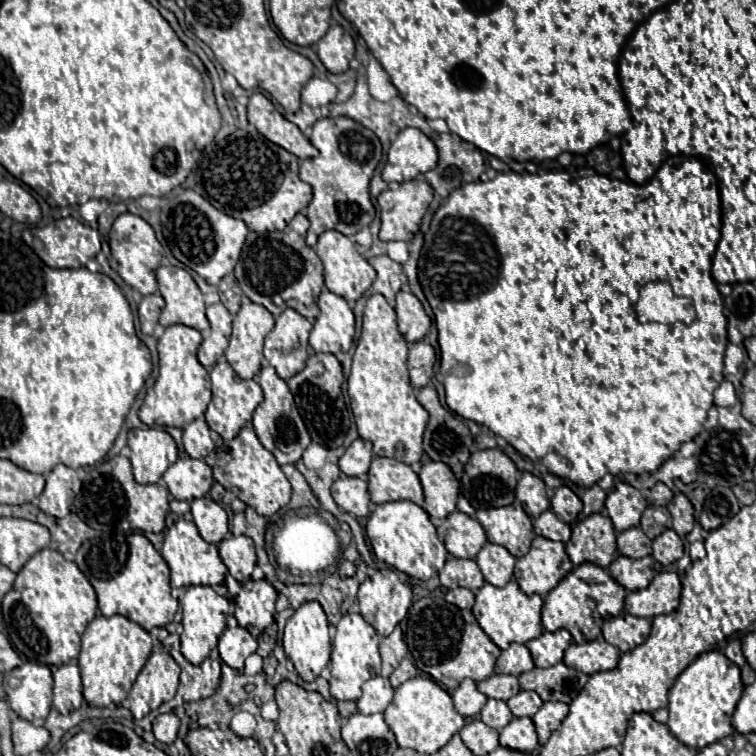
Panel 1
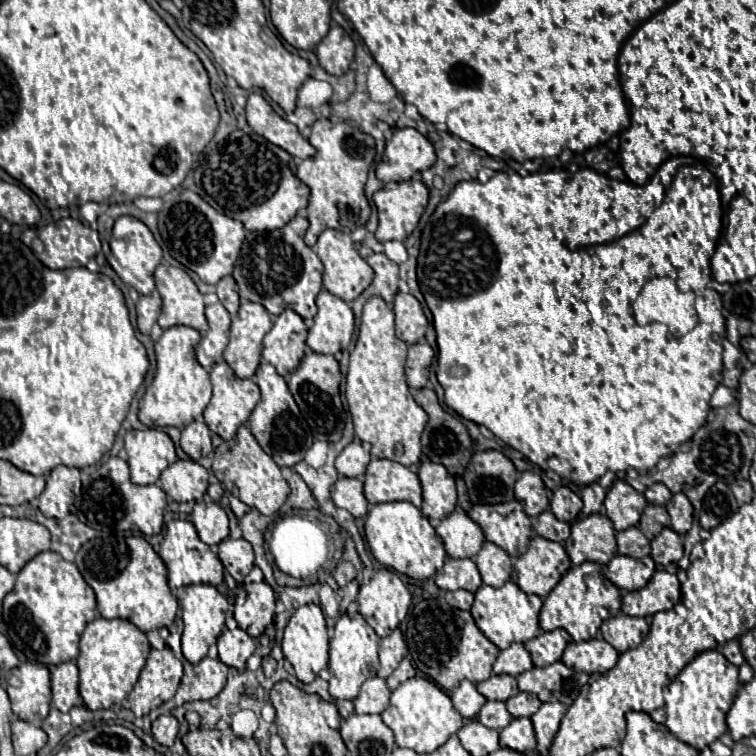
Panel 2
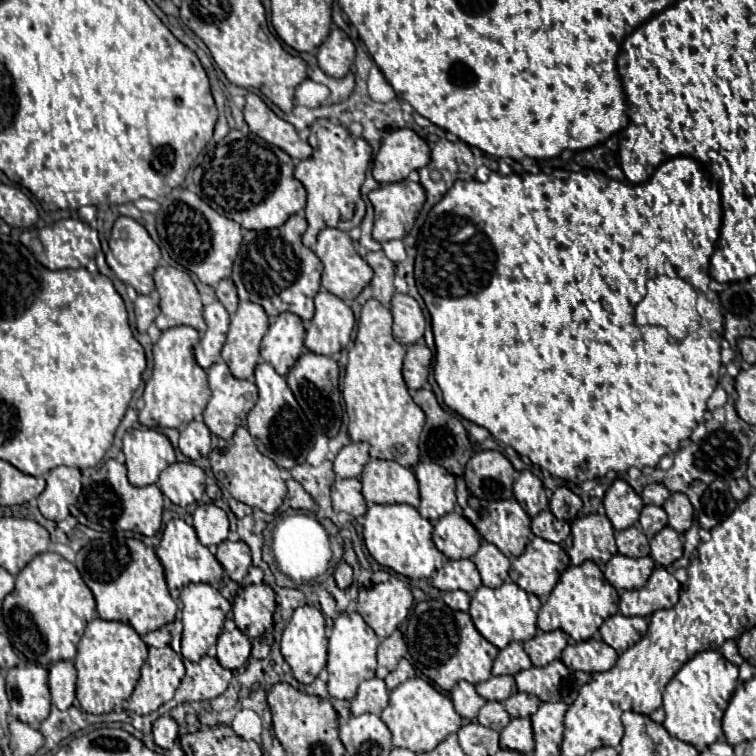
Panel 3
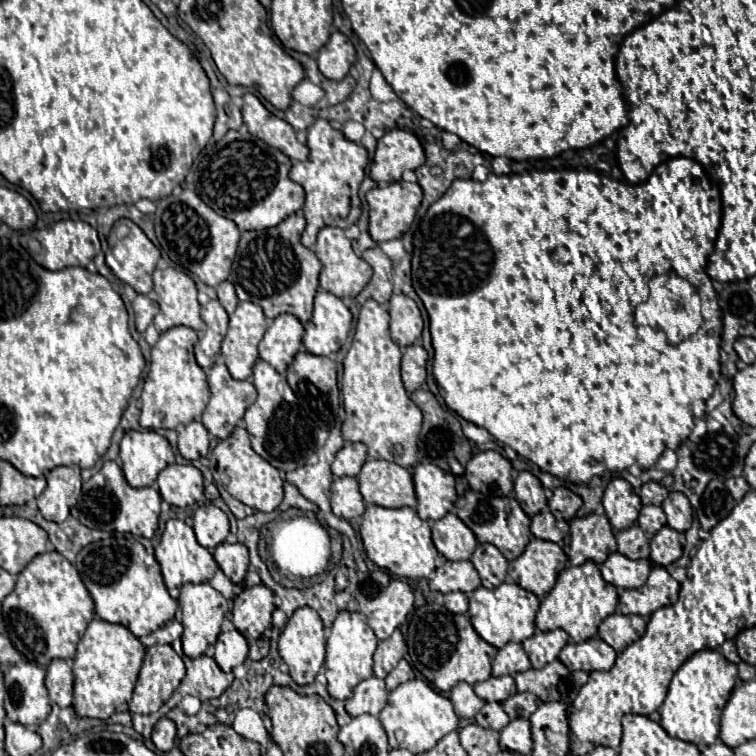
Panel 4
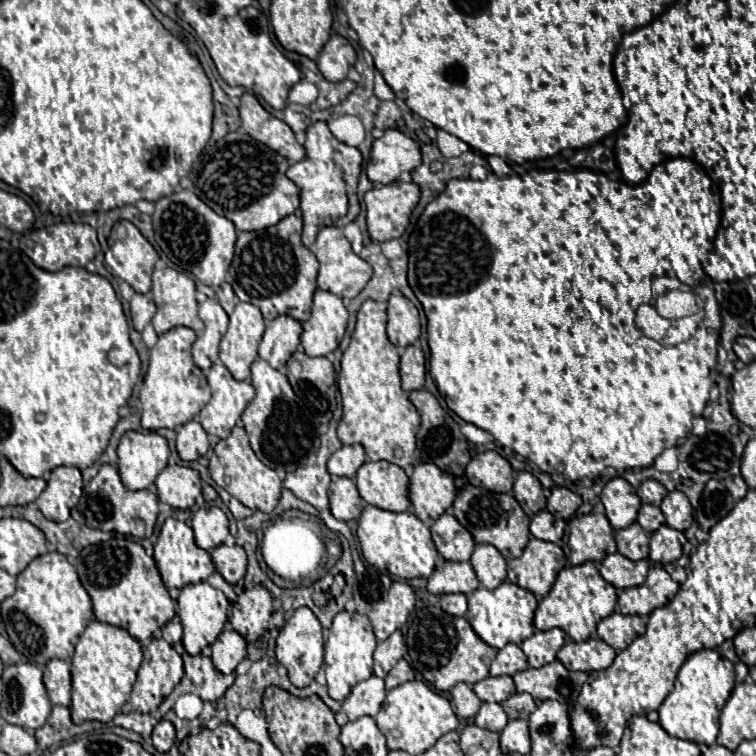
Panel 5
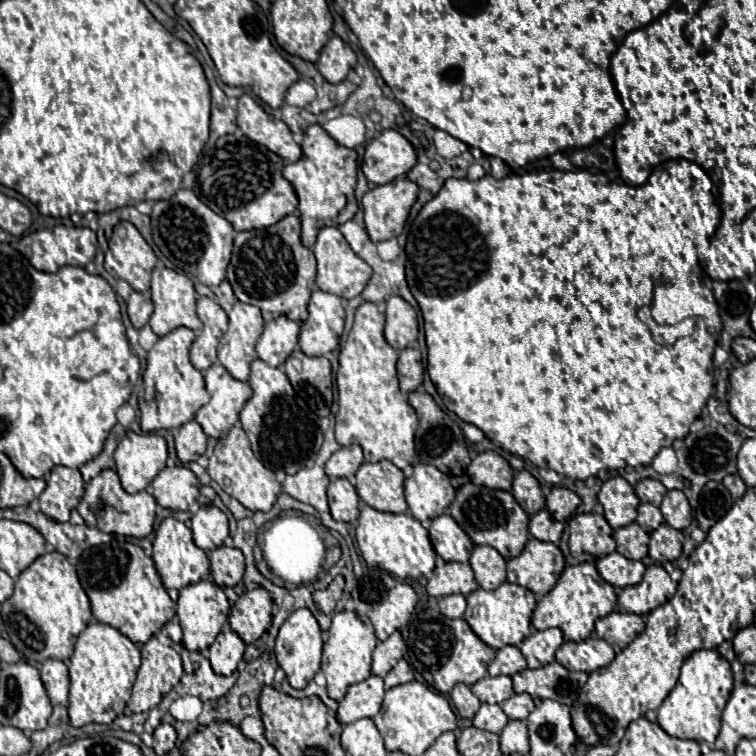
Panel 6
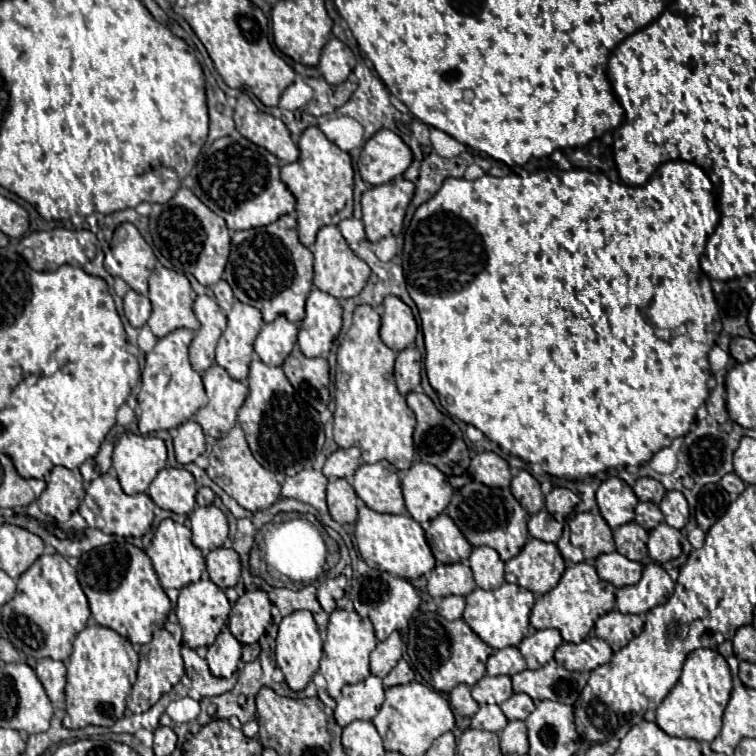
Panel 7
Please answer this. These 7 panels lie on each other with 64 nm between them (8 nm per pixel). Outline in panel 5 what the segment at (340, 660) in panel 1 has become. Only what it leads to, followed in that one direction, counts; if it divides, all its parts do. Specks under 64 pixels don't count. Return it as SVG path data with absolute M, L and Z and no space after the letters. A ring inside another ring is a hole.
M338 612L332 620L328 640L324 644L324 670L328 680L328 694L334 700L344 700L352 686L372 676L372 652L376 648L376 634L372 632L372 624L366 616L358 612Z

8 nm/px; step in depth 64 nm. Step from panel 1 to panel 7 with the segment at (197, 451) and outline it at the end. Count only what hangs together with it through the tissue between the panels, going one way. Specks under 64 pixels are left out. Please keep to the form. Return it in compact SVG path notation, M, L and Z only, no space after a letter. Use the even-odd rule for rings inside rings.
M194 420L180 424L174 436L174 454L176 454L178 464L190 464L202 452L204 452L202 428Z

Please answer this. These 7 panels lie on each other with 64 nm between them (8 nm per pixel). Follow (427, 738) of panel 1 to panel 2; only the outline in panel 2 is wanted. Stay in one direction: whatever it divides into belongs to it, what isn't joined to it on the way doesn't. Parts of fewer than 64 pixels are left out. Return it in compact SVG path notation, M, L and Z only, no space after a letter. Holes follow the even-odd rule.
M420 676L402 682L392 692L390 706L382 712L382 720L394 732L394 740L400 748L410 748L418 754L434 752L462 728L462 716L454 710L452 700L434 682Z

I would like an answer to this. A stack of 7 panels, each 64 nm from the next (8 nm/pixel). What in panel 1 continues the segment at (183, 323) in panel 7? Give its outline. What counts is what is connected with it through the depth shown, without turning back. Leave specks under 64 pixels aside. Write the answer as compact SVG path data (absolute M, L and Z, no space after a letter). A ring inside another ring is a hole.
M160 266L156 270L156 280L162 298L166 300L166 306L160 314L162 326L184 324L200 332L210 328L204 314L204 296L184 268Z

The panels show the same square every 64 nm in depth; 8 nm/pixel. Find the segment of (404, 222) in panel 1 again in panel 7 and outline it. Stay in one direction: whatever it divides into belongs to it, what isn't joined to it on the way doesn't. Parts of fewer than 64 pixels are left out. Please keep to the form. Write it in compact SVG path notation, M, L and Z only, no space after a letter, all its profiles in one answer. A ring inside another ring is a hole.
M402 176L392 182L372 186L362 194L362 220L366 238L378 242L384 236L396 236L402 230L406 206L414 196L414 184Z

